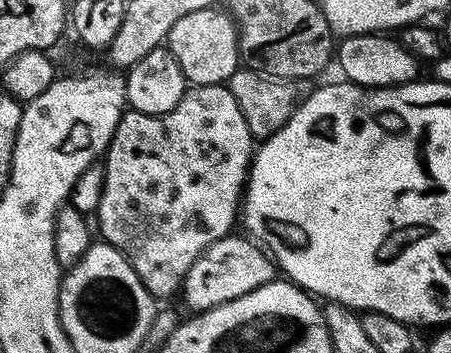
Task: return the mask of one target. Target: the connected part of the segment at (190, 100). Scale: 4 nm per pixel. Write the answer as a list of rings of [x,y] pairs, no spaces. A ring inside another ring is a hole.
[[[219,84],[217,86],[196,86],[191,85],[189,89],[186,91],[186,95],[180,100],[180,104],[176,104],[176,108],[172,108],[172,112],[164,112],[163,114],[141,114],[140,112],[136,112],[135,110],[127,109],[125,113],[122,115],[122,119],[120,120],[120,124],[116,128],[116,132],[112,136],[112,140],[110,141],[110,149],[106,151],[104,155],[104,169],[106,171],[106,179],[104,180],[104,192],[100,196],[100,204],[98,205],[98,209],[96,211],[96,219],[98,218],[98,226],[96,222],[96,230],[100,233],[101,241],[106,242],[110,246],[115,246],[116,249],[119,250],[121,254],[125,256],[128,260],[128,264],[132,264],[132,268],[136,272],[136,276],[140,276],[140,280],[144,284],[144,288],[148,288],[148,292],[151,296],[156,300],[162,300],[162,298],[166,298],[169,294],[177,295],[182,288],[182,281],[184,280],[184,276],[188,276],[188,268],[192,268],[192,264],[196,264],[196,260],[201,254],[206,251],[207,248],[210,247],[216,240],[220,240],[224,235],[231,233],[235,229],[236,223],[240,218],[240,203],[244,197],[244,187],[246,185],[246,179],[250,176],[250,164],[256,153],[256,139],[251,136],[248,132],[248,124],[244,120],[244,115],[240,112],[239,106],[236,105],[236,99],[232,96],[232,92],[230,91],[229,85]]]

